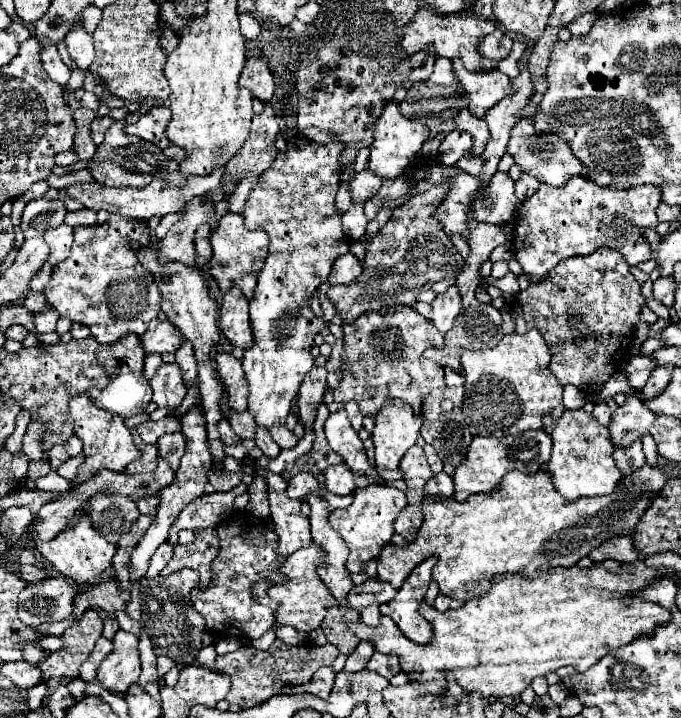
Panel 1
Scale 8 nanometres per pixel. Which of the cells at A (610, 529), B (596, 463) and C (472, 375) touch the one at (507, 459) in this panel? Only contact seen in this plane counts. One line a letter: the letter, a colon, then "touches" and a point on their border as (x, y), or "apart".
A: touches (498, 485)
B: touches (551, 443)
C: touches (507, 434)

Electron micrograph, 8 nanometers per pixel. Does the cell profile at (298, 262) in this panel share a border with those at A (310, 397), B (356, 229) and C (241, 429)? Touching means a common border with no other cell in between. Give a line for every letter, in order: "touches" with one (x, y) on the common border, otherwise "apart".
A: touches (301, 383)
B: touches (342, 228)
C: touches (253, 417)

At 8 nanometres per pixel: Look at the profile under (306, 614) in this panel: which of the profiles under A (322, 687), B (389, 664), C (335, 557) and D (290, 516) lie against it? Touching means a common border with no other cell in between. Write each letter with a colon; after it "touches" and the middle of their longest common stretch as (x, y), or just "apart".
A: apart
B: apart
C: touches (320, 576)
D: touches (298, 549)

